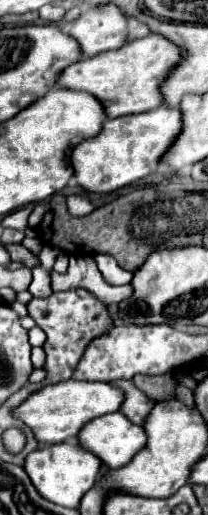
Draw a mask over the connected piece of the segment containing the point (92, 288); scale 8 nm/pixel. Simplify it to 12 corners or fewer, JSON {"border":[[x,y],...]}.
{"border":[[92,255],[70,257],[64,275],[50,271],[52,291],[86,289],[104,305],[130,297],[108,285]]}

